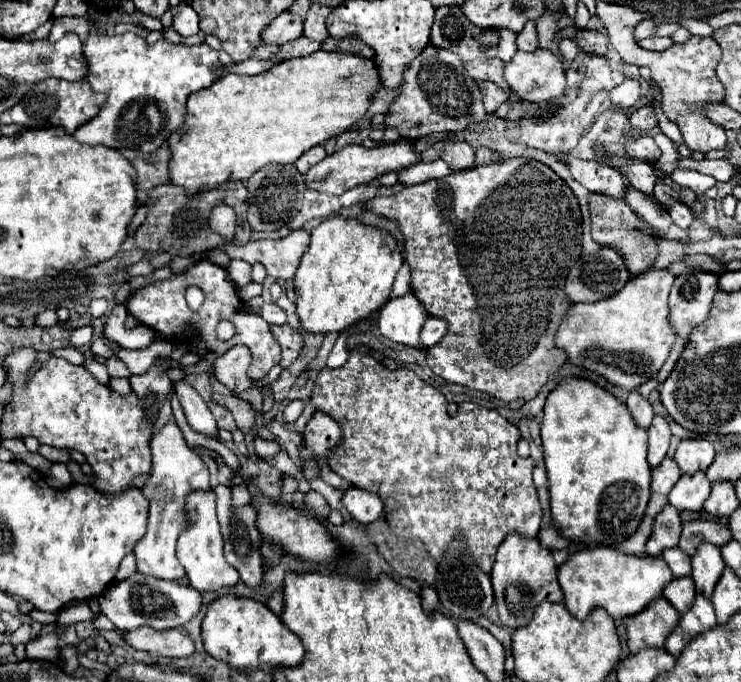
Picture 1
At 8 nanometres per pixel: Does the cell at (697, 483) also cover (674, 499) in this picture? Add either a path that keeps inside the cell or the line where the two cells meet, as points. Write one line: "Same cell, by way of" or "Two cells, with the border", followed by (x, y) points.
Same cell, by way of (684, 487)

